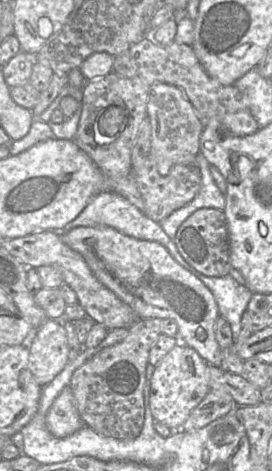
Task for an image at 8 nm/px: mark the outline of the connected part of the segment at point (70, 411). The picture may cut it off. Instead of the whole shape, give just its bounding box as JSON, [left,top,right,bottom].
[46,386,86,438]

